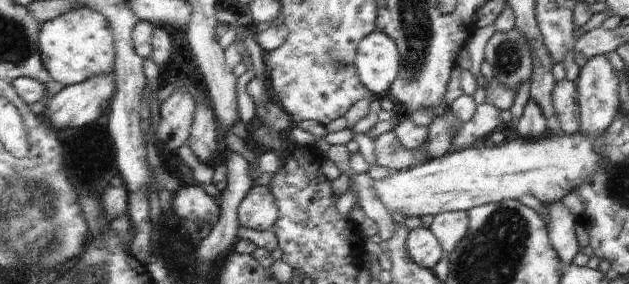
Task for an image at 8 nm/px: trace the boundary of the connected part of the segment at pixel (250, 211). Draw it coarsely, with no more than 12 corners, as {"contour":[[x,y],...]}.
{"contour":[[253,185],[238,206],[238,221],[270,230],[278,210],[270,188]]}

